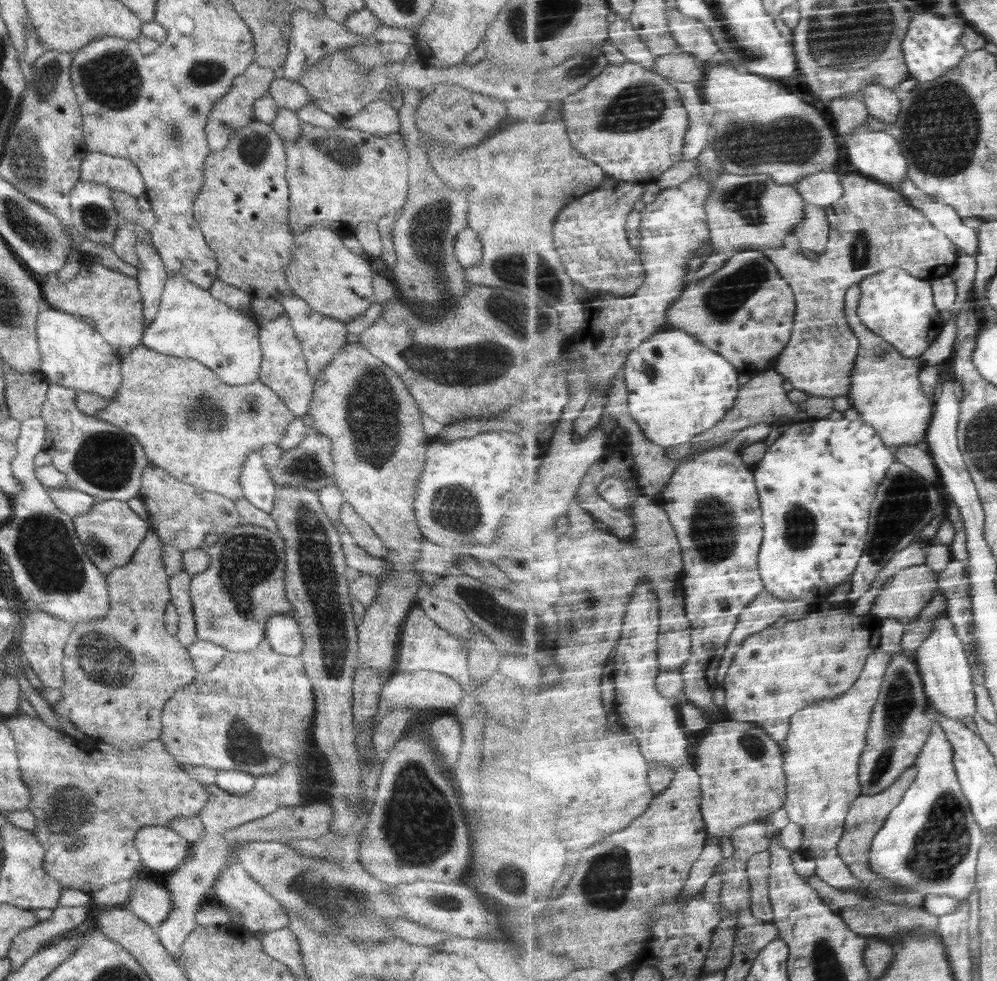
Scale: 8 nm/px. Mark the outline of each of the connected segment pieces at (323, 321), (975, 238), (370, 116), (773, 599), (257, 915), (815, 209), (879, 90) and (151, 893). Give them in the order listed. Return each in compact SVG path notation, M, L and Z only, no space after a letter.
M296 294L280 296L278 302L282 303L282 307L284 307L290 320L290 326L292 326L296 338L300 340L300 348L302 348L302 354L304 354L306 364L308 364L308 374L310 374L310 378L314 379L320 372L324 372L324 368L330 364L330 360L334 360L334 356L349 343L346 341L346 336L349 333L346 324L316 312Z
M911 179L898 186L908 196L911 204L922 210L940 230L954 241L963 253L970 256L980 254L980 233L966 223L954 206L942 203L931 197Z
M381 98L368 103L354 116L341 116L338 121L349 129L360 129L362 132L383 138L387 134L399 132L399 112Z
M766 590L744 608L744 612L740 614L740 622L730 638L730 644L726 648L726 654L722 658L722 664L718 668L718 687L724 689L725 677L729 671L733 658L740 651L742 644L750 638L750 636L759 634L772 624L776 624L778 620L782 620L784 616L788 618L806 618L814 611L815 606L804 600L782 600L778 596Z
M238 861L228 862L215 880L213 889L216 892L216 898L221 901L220 907L226 909L232 906L232 908L236 908L244 916L242 917L242 925L249 931L270 932L288 927L290 917L284 911L283 906L254 880Z
M808 203L807 214L806 221L802 224L796 224L794 241L803 248L808 248L818 254L824 254L832 234L832 226L827 210L824 207Z
M872 84L864 88L864 94L871 116L888 124L898 122L902 114L902 99L895 90L882 84Z
M137 871L130 879L128 909L140 920L156 930L172 912L172 898L168 889L148 878L139 878Z

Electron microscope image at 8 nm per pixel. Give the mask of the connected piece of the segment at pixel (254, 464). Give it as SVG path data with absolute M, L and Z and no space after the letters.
M250 452L246 462L242 464L240 485L244 489L244 498L256 508L264 512L272 512L273 500L276 496L276 485L266 469L262 455L259 452Z

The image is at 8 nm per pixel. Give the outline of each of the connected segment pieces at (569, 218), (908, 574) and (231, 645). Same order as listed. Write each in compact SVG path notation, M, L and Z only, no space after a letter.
M609 176L608 182L596 190L596 194L580 198L580 202L574 202L560 214L560 222L556 224L556 244L558 248L564 248L560 254L576 282L592 288L592 292L601 290L622 298L642 289L647 278L646 266L641 254L632 246L627 224L630 214L642 204L644 191L646 185L643 182L622 181Z
M927 563L904 569L886 584L886 588L882 590L882 594L871 612L882 619L892 618L898 619L904 624L912 624L920 617L922 610L934 601L936 592L940 591L938 580L939 576L934 574L932 567Z
M238 525L218 535L218 541L206 548L210 555L208 568L200 574L191 576L190 600L194 610L196 634L200 640L214 642L230 652L250 652L255 650L265 635L266 622L276 614L294 613L292 603L286 597L284 585L285 544L278 534L254 525Z

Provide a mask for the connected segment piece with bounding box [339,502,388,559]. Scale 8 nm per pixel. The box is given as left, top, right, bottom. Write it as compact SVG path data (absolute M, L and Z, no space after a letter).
M344 502L340 512L340 522L344 524L346 530L350 532L350 536L354 538L354 542L364 550L368 552L370 556L384 559L388 556L388 549L386 545L382 543L378 535L372 530L372 527L354 511L354 508Z

